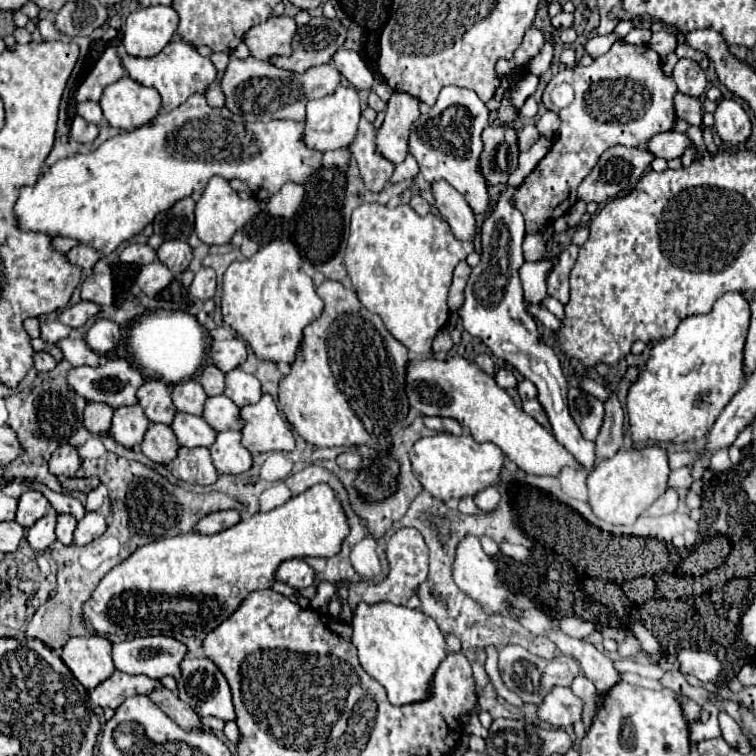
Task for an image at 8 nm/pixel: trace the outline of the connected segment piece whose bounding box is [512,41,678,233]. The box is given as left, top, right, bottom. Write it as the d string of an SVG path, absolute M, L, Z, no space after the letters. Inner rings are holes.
M624 41L614 43L608 53L596 57L592 61L592 65L588 65L588 67L576 65L576 67L560 71L548 83L548 87L546 87L546 91L542 95L542 102L546 105L546 109L556 111L560 115L560 119L562 119L562 125L558 129L560 135L556 137L556 141L548 149L546 157L542 157L538 161L534 171L522 181L518 191L514 191L514 195L512 195L514 207L518 207L522 211L522 215L524 215L524 219L526 219L526 233L538 233L548 221L558 219L558 217L570 211L578 200L578 183L592 171L594 163L598 161L598 157L608 147L624 143L628 147L644 149L646 147L646 139L650 139L650 135L670 131L674 127L674 121L676 121L674 103L672 103L672 97L676 95L676 91L678 89L676 89L676 83L672 81L672 77L666 77L662 73L660 57L658 57L656 51L652 51L646 45L628 45ZM560 85L571 87L574 92L572 103L568 107L561 109L556 107L551 99L554 88Z

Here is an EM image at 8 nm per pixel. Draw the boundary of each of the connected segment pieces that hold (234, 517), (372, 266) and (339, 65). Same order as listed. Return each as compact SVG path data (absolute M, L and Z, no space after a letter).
M228 509L228 511L216 511L216 513L210 513L206 517L202 517L198 523L196 523L196 531L202 533L202 535L214 535L218 531L224 531L226 527L232 527L234 523L240 521L240 513L234 511L234 509Z
M364 203L352 213L350 237L344 255L344 267L352 279L354 291L360 303L370 311L382 317L386 329L410 351L418 355L426 355L430 351L436 333L444 327L450 317L450 309L446 305L448 289L452 283L452 271L458 261L466 259L474 251L470 241L460 241L454 237L450 225L436 213L428 213L426 217L418 215L410 205L398 205L388 209L378 203Z
M338 49L332 57L332 63L356 89L370 89L372 87L374 74L366 67L366 63L360 59L360 55L356 51Z

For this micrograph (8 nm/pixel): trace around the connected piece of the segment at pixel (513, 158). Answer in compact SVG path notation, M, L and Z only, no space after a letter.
M488 125L482 131L482 155L478 161L480 173L484 175L486 183L500 185L506 183L510 173L518 167L518 143L516 131L506 125Z

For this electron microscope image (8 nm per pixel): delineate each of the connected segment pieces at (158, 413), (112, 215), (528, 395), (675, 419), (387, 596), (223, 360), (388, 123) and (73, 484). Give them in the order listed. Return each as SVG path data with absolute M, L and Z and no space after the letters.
M148 379L138 389L136 397L138 397L138 403L144 409L146 417L152 423L164 423L164 425L172 423L176 411L174 411L174 403L170 399L170 389L166 383L162 383L158 379Z
M194 93L174 111L158 115L152 125L106 139L96 151L76 153L56 161L34 185L20 189L14 215L18 227L24 231L36 231L48 237L70 237L102 255L110 255L122 241L138 235L158 213L168 211L178 199L194 191L202 193L212 175L222 175L228 181L246 181L256 199L268 199L288 181L304 183L320 167L322 153L302 143L302 127L304 123L280 119L268 123L234 123L234 113L230 109L214 109L206 103L202 93Z
M524 379L524 381L518 383L518 393L520 393L522 399L534 399L538 395L536 385L532 381L528 381L528 379Z
M728 291L708 315L686 317L676 335L658 341L652 355L628 391L630 437L636 445L648 441L684 443L704 437L726 403L742 387L742 351L750 323L750 303L742 293Z
M398 529L392 539L388 541L386 555L390 561L390 573L382 583L354 583L350 587L348 595L348 605L354 609L354 603L366 601L366 603L376 603L376 601L390 601L396 605L404 605L408 597L414 595L414 589L426 579L428 575L428 547L424 543L424 537L416 529Z
M228 339L228 341L212 341L210 357L214 365L226 373L236 369L240 363L246 361L246 343L240 339Z
M394 93L388 101L386 119L376 135L376 151L398 165L408 155L410 123L418 119L418 99L406 93Z
M60 475L57 477L62 488L68 491L81 491L88 493L92 489L98 487L100 480L97 477L90 478L68 478Z

